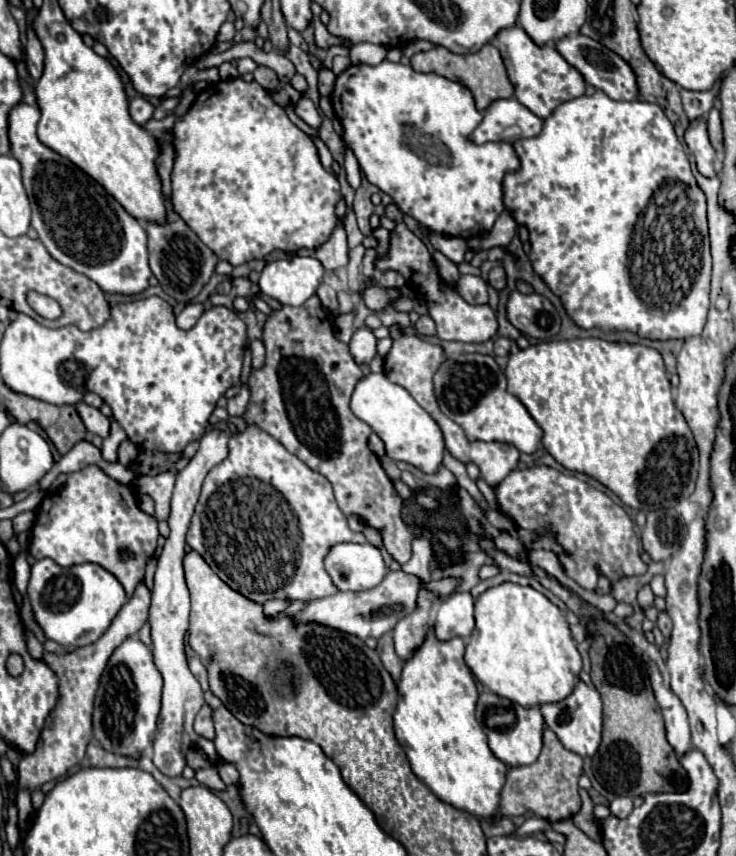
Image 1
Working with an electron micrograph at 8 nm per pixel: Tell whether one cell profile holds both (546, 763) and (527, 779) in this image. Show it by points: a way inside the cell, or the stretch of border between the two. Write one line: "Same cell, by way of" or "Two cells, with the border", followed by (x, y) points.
Same cell, by way of (534, 771)

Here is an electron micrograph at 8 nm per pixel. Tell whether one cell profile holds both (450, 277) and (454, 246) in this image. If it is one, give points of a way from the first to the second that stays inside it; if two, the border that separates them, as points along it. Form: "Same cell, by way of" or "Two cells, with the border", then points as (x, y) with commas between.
Two cells, with the border (436, 250), (440, 251), (441, 254), (447, 257), (447, 259), (450, 259), (451, 261), (453, 261), (453, 263), (456, 263), (458, 265)

